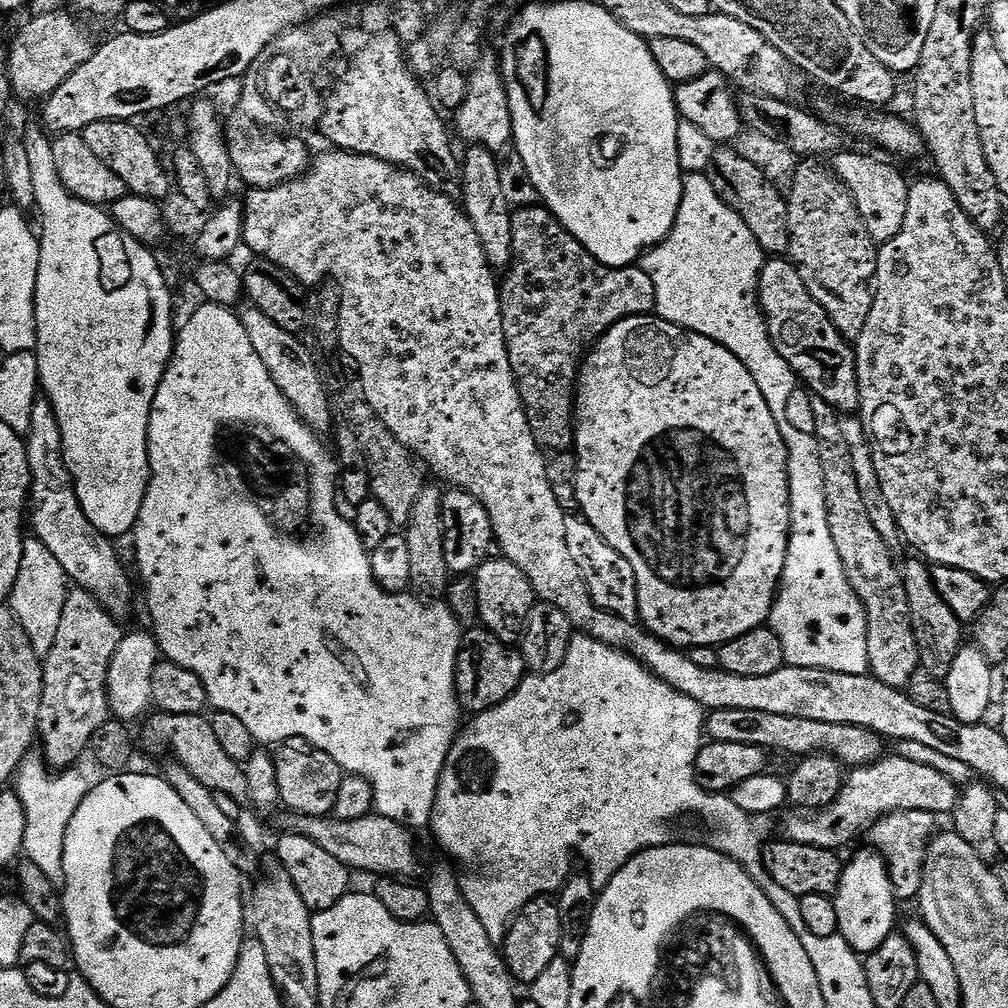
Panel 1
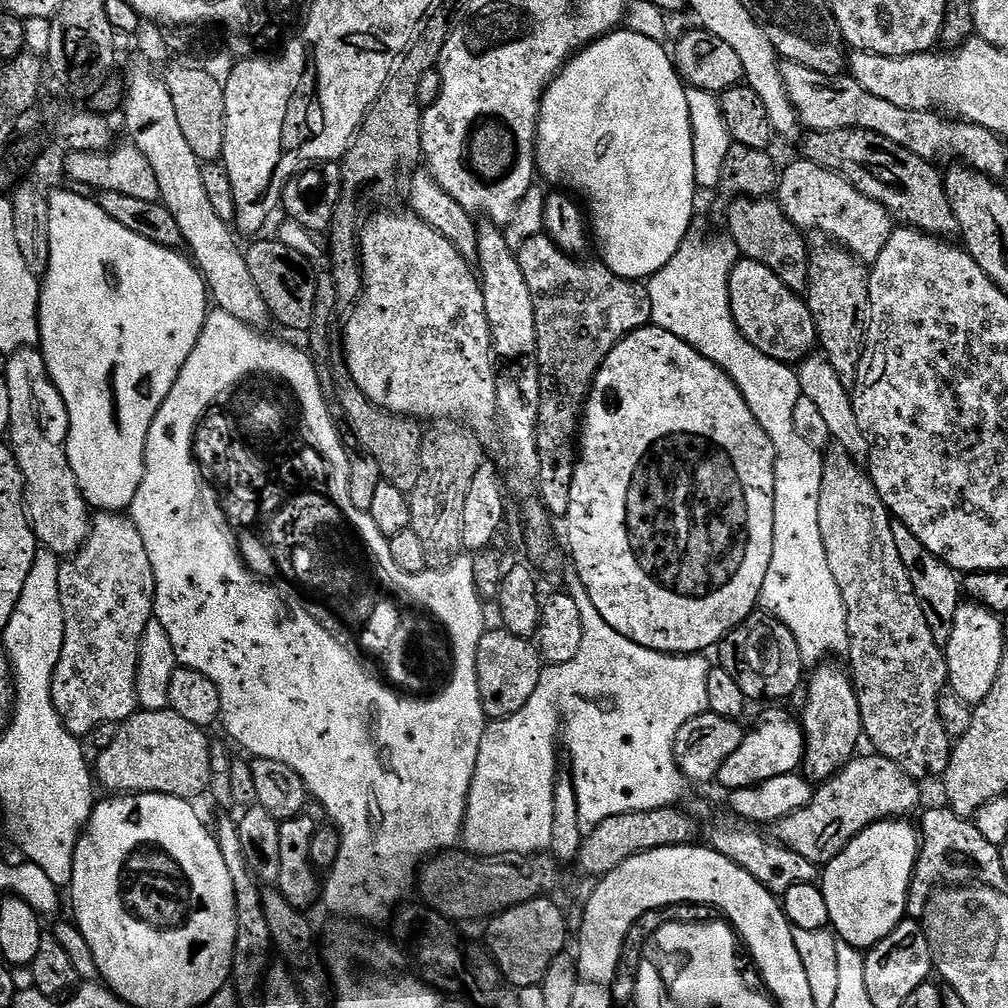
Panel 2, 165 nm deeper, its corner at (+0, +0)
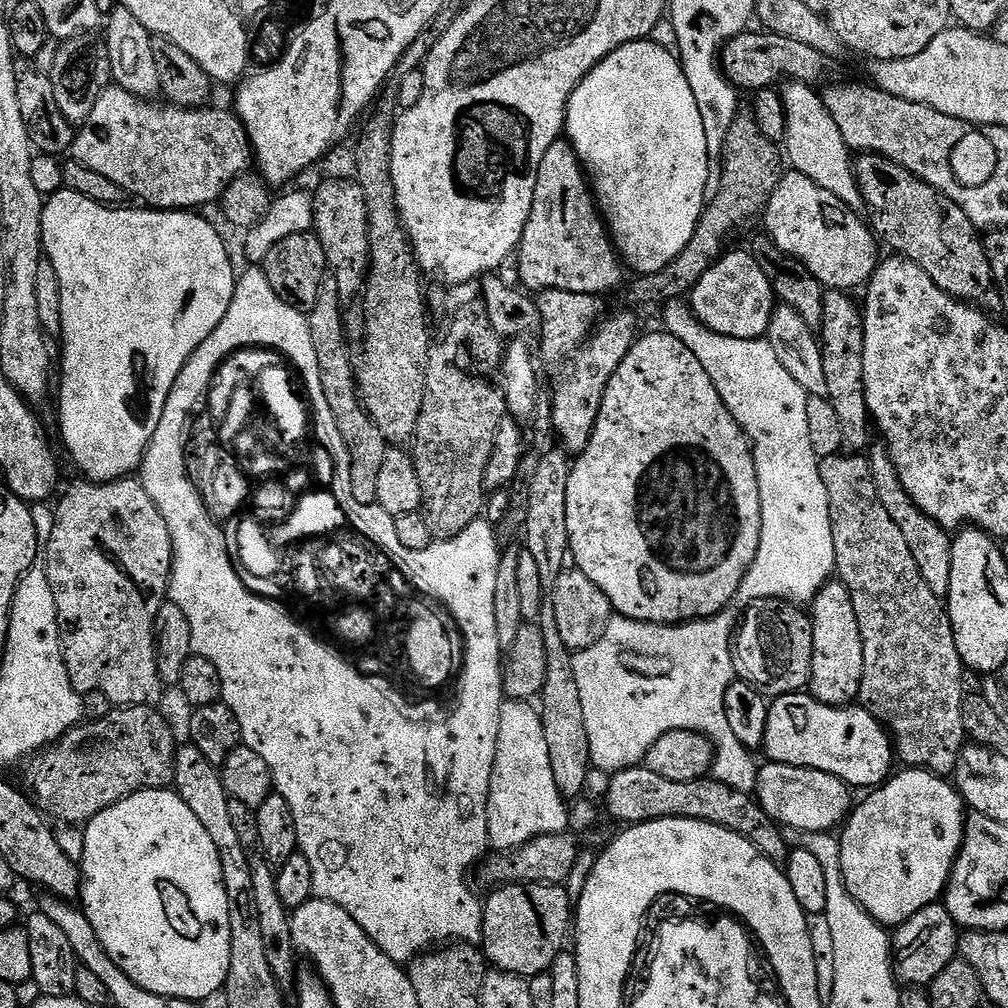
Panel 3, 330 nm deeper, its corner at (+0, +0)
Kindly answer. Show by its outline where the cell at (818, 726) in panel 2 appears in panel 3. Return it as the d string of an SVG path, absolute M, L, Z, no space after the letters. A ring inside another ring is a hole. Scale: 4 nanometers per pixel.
M833 578L820 587L818 595L810 605L812 618L812 637L814 638L814 654L812 655L812 673L808 679L807 691L818 702L835 708L849 707L860 699L860 687L864 677L864 643L862 630L858 630L858 614L854 614L854 602L850 602L850 590L840 579Z

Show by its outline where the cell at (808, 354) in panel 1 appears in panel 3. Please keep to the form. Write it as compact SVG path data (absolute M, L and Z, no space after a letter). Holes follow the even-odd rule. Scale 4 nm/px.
M728 250L694 285L690 307L701 323L726 338L759 340L768 335L772 312L778 307L778 301L755 255L751 251Z

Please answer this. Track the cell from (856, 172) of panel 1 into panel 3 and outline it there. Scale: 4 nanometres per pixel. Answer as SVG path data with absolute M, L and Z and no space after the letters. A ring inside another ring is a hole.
M785 171L762 213L768 227L767 239L774 241L778 250L791 256L828 290L863 289L876 273L877 237L871 227L856 217L848 205L834 198L830 190L822 190L818 182L810 182L806 174Z

